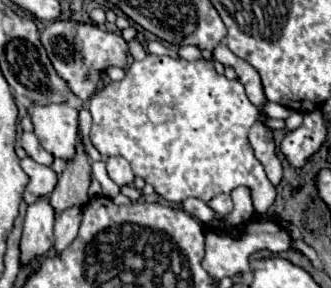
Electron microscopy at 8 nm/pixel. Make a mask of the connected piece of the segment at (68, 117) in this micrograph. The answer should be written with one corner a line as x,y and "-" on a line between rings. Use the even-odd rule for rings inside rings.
31,104
31,120
41,146
61,160
71,160
79,144
79,112
67,104
35,106

